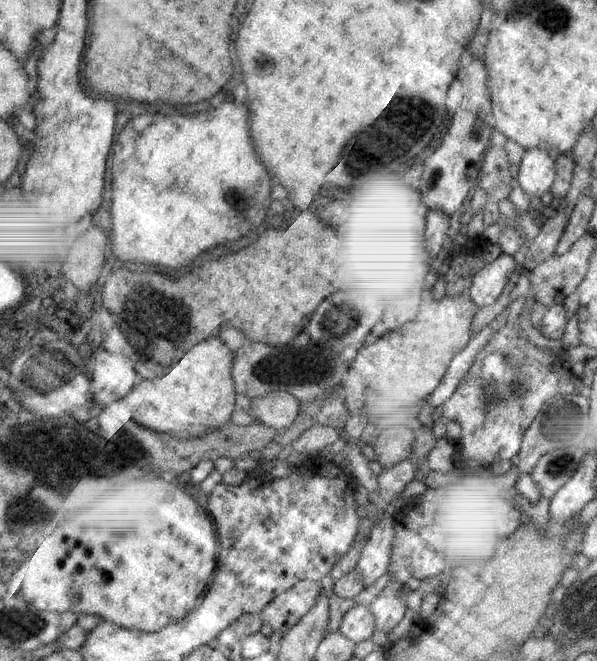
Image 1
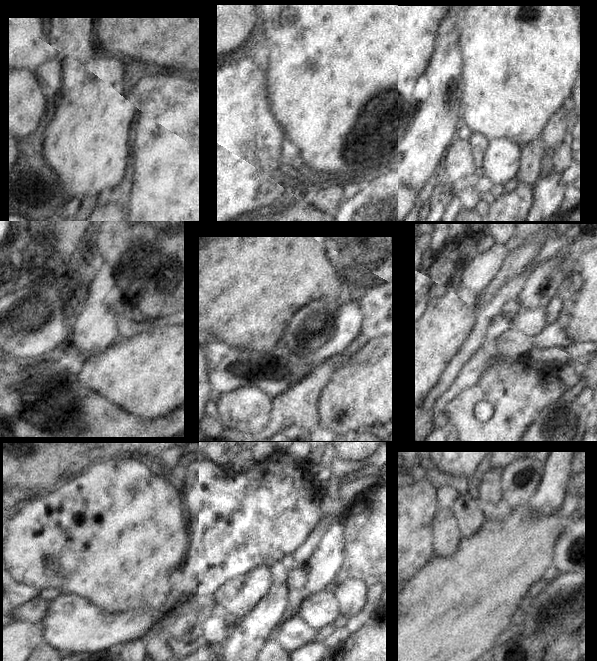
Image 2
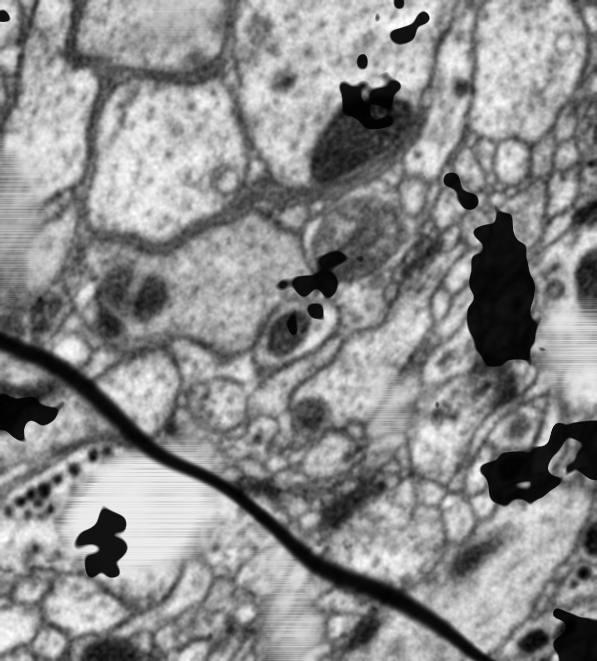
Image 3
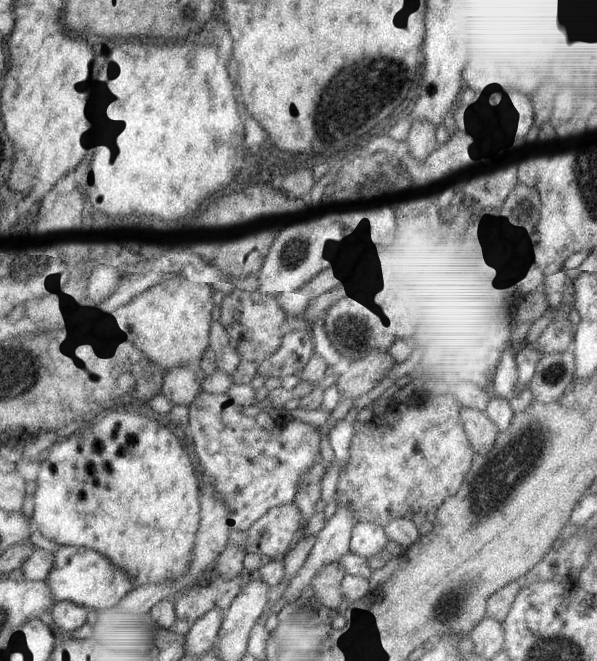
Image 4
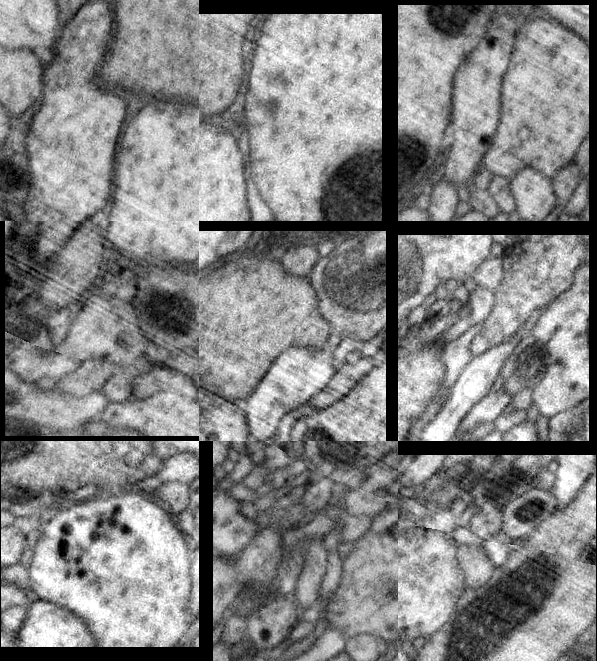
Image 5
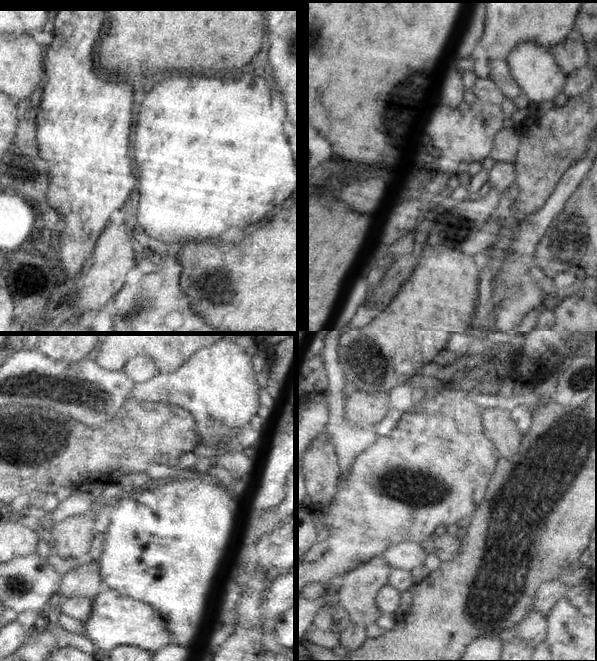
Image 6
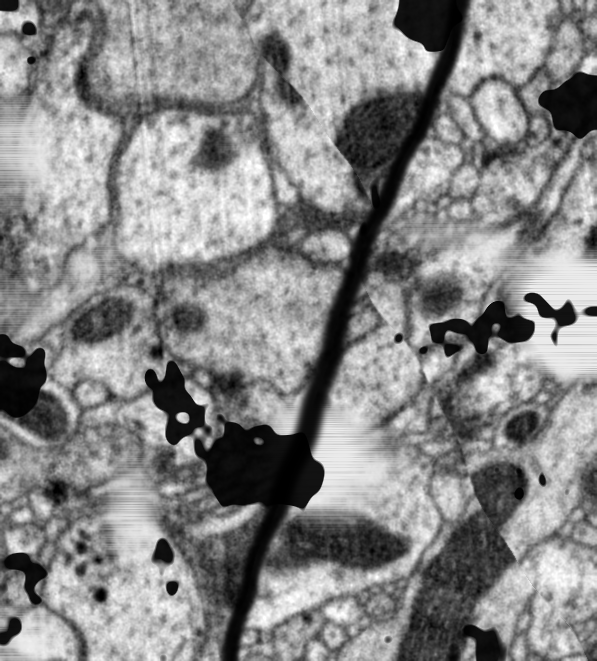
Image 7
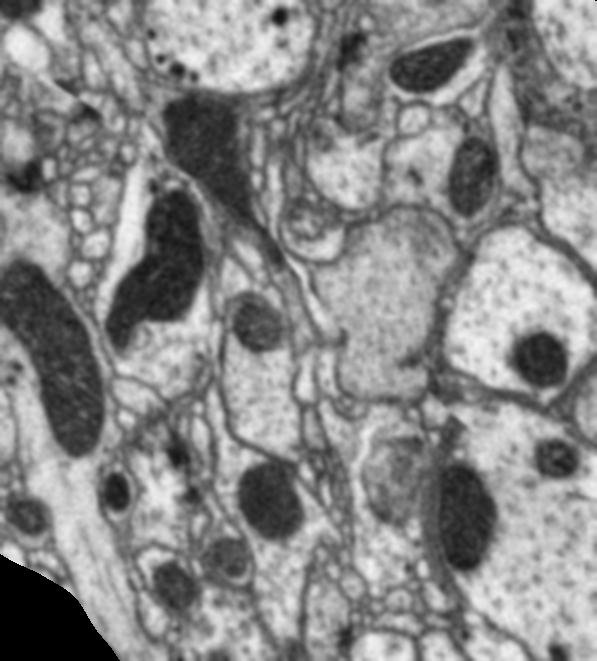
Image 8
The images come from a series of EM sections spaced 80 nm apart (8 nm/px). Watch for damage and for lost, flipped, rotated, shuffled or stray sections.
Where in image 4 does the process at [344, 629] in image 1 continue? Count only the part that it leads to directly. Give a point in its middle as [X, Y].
[366, 540]

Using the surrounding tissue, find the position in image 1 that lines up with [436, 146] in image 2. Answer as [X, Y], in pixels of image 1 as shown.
[470, 155]

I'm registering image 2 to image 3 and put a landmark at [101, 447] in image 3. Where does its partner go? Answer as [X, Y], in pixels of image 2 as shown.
[114, 471]

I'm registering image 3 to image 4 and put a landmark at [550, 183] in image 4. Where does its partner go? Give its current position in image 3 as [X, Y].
[549, 282]

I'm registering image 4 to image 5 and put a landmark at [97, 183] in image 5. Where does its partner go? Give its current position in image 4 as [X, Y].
[71, 144]

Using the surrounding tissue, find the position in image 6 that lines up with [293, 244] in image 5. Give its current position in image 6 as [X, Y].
[359, 175]

